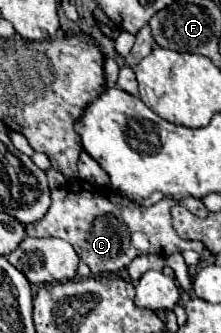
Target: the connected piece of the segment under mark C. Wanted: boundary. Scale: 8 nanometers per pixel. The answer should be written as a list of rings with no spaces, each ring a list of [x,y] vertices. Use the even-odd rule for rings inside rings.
[[[70,181],[64,187],[52,189],[50,197],[52,205],[48,213],[42,219],[26,225],[26,233],[38,239],[60,237],[68,241],[76,249],[80,259],[92,269],[92,273],[120,271],[142,253],[156,253],[168,257],[186,249],[196,249],[196,253],[204,251],[202,243],[184,241],[178,237],[170,215],[170,209],[176,205],[176,201],[162,199],[152,207],[142,207],[128,201],[116,191],[110,191],[106,187],[94,187],[86,181]],[[136,235],[140,235],[142,239],[138,239]]]

